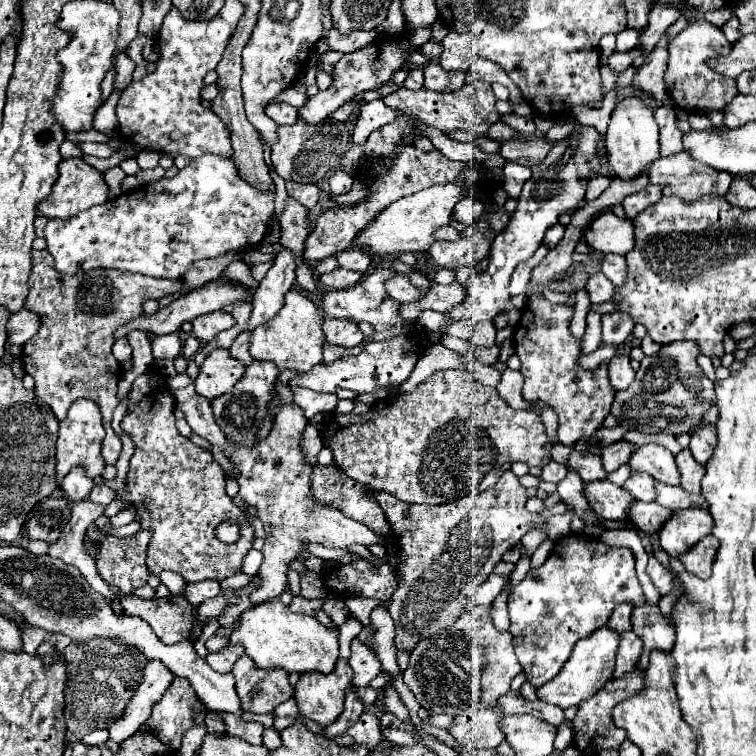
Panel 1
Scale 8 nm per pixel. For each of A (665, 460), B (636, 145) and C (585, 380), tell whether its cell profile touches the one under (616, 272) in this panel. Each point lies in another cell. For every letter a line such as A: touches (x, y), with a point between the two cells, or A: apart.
A: apart
B: apart
C: apart

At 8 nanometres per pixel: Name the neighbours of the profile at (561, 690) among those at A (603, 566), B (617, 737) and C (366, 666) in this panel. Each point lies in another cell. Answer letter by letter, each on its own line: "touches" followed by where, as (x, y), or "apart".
A: touches (570, 655)
B: touches (595, 692)
C: apart

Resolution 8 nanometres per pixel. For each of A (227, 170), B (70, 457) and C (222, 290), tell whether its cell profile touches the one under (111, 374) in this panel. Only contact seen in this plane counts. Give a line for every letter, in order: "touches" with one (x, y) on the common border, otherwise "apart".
A: touches (107, 267)
B: touches (101, 421)
C: touches (125, 323)

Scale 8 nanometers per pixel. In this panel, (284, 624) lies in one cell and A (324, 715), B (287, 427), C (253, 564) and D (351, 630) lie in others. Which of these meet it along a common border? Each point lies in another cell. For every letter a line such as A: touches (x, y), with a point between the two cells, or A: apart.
A: touches (321, 671)
B: touches (266, 602)
C: apart
D: touches (338, 644)

